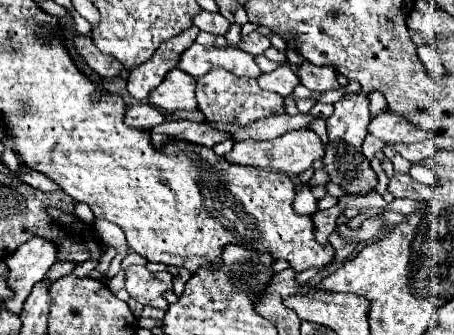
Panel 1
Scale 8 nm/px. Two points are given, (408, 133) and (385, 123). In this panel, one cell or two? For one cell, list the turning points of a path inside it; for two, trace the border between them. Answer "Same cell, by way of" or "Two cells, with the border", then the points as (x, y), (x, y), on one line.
Same cell, by way of (392, 136)

